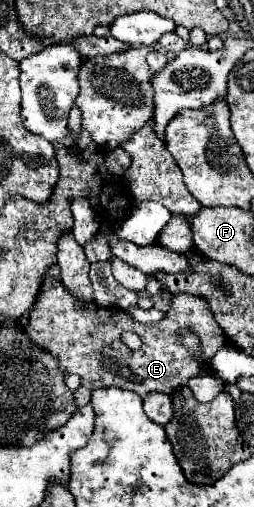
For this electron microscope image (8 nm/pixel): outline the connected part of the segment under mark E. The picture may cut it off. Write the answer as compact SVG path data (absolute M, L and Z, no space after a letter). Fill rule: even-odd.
M56 278L44 280L36 304L26 316L24 332L34 346L42 348L58 360L60 372L78 374L82 386L90 390L102 386L118 386L132 390L142 398L150 392L162 392L170 396L180 384L186 384L188 378L210 372L210 356L214 356L214 350L226 342L222 328L214 322L210 306L204 298L192 294L176 294L164 320L156 324L140 324L124 314L124 310L98 306L96 302L74 302L74 298L66 294L66 288ZM182 328L192 328L200 336L200 360L192 358L192 354L180 344L178 330ZM124 330L132 330L142 338L140 350L130 350L120 340Z

